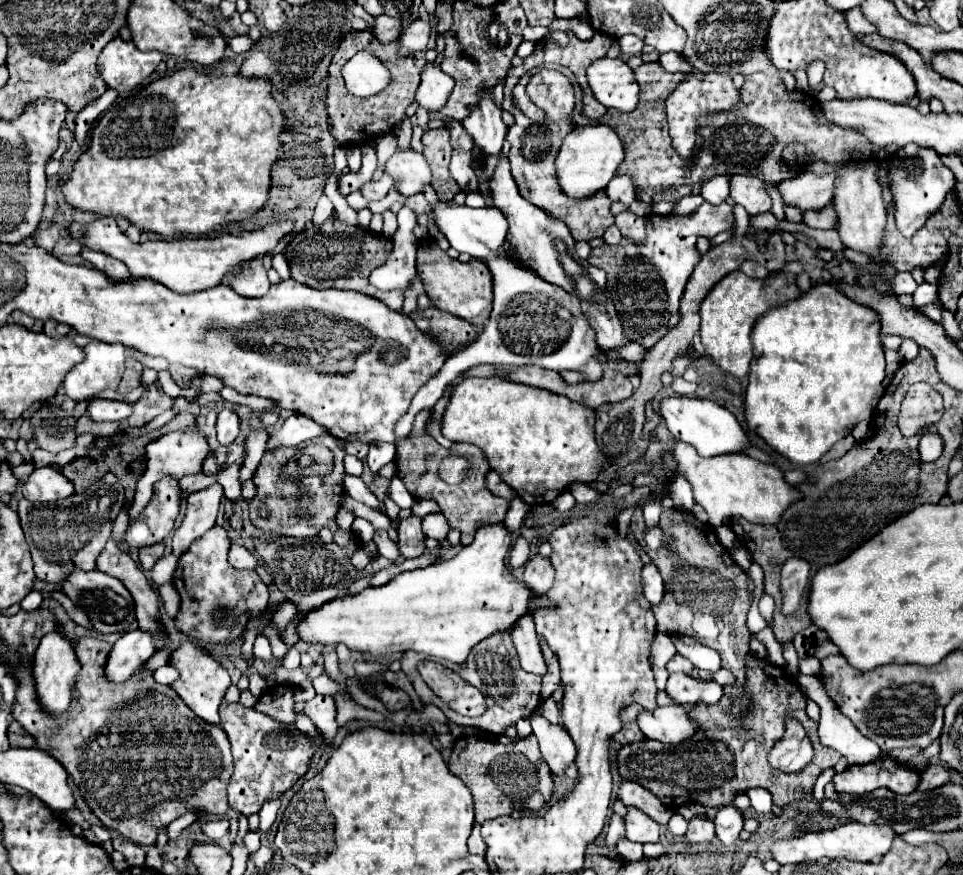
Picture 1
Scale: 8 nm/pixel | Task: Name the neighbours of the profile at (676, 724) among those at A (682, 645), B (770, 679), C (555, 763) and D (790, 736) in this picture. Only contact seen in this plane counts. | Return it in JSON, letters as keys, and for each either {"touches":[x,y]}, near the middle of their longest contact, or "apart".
{"A":"apart","B":{"touches":[683,739]},"C":"apart","D":"apart"}

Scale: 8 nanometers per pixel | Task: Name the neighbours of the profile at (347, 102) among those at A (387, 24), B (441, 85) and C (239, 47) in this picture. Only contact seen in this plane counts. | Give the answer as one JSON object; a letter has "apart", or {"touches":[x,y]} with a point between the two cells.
{"A":{"touches":[375,35]},"B":{"touches":[418,86]},"C":"apart"}

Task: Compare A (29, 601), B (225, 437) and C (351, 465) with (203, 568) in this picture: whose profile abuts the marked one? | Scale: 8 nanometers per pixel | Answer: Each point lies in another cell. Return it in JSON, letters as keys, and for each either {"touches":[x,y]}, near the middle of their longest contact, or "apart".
{"A":"apart","B":"apart","C":"apart"}

